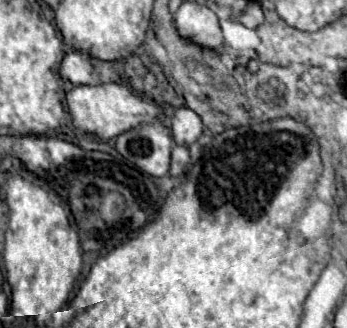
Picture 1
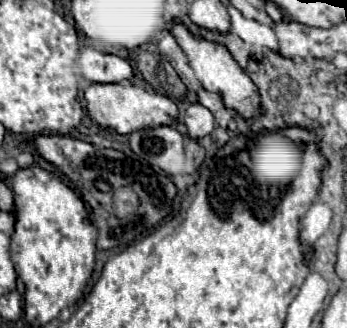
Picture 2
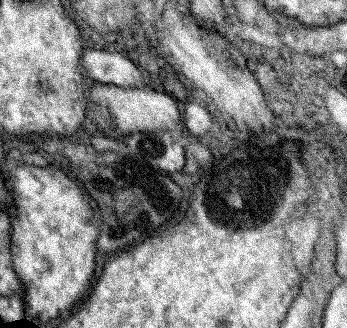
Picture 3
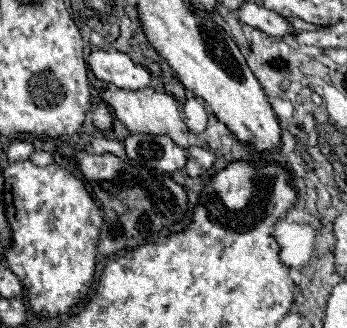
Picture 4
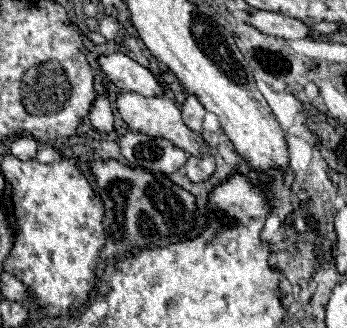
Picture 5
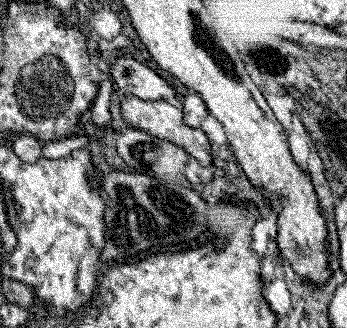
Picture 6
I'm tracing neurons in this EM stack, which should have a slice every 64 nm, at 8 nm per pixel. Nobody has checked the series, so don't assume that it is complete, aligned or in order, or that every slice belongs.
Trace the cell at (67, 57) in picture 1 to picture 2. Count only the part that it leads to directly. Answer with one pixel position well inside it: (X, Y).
(93, 65)

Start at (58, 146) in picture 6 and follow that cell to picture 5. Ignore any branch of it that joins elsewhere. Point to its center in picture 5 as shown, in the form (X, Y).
(46, 155)

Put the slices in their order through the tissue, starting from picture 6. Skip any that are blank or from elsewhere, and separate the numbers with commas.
6, 5, 4, 3, 2, 1

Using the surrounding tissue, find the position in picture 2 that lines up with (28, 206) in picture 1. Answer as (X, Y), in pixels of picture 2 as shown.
(41, 203)

